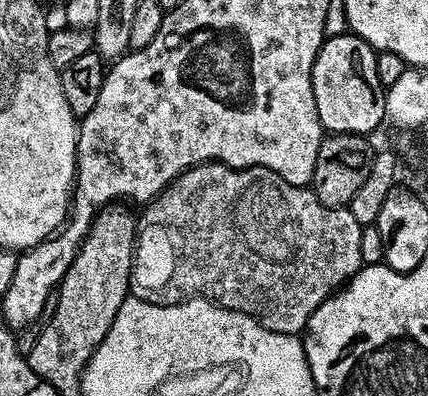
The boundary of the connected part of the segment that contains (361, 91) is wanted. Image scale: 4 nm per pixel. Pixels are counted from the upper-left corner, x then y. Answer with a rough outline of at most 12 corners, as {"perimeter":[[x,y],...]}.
{"perimeter":[[327,38],[313,65],[325,132],[387,120],[377,50]]}

